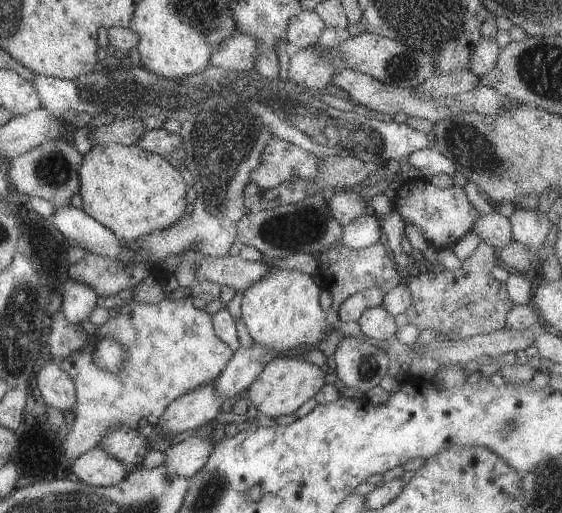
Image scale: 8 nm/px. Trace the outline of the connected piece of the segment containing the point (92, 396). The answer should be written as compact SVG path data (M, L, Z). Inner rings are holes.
M177 293L166 296L156 304L129 301L120 308L117 316L109 317L103 325L96 327L85 348L57 361L61 370L69 375L75 389L75 404L71 410L73 423L61 438L61 448L65 456L74 459L91 447L95 447L103 434L115 425L135 429L137 421L144 419L155 429L167 404L185 392L192 391L201 383L215 380L233 353L232 348L215 334L211 315L195 308L191 303L191 296ZM102 338L117 341L126 352L124 364L116 373L101 370L92 361L94 346Z

